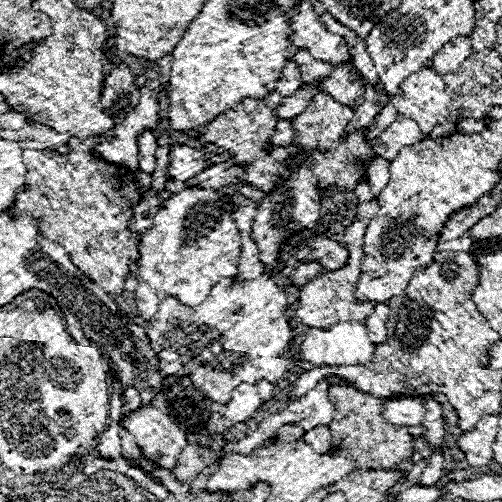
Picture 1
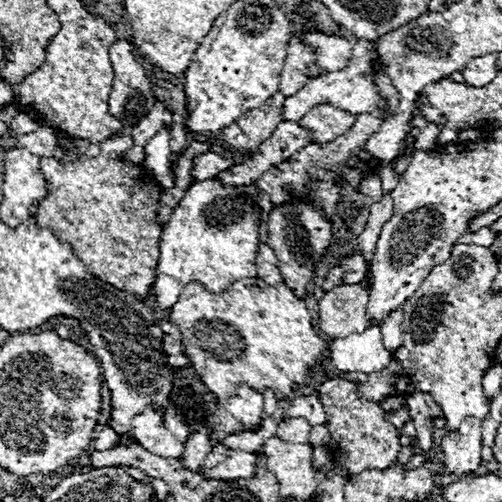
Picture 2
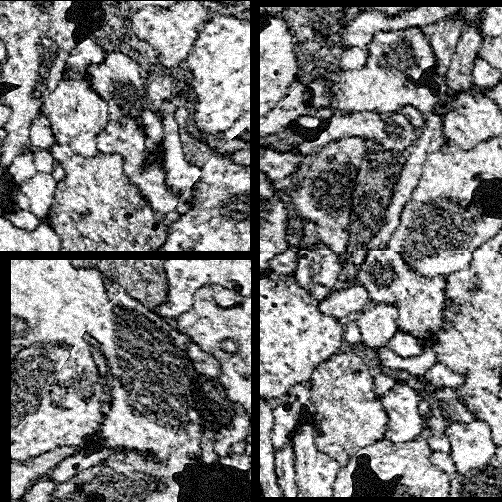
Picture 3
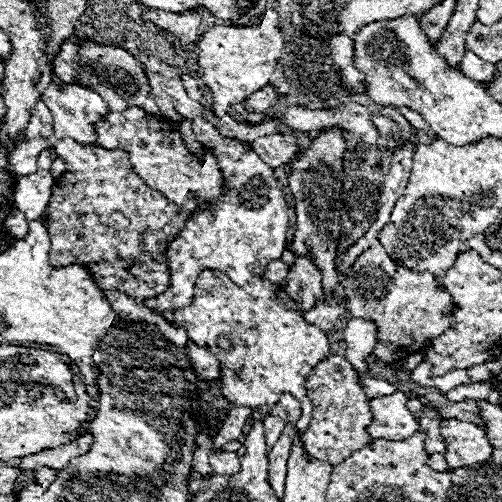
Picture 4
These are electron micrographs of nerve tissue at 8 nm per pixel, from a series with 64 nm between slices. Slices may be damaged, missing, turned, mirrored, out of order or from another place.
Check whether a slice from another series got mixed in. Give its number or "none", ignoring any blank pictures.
none

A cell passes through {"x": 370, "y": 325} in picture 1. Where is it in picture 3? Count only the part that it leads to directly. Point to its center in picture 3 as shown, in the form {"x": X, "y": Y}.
{"x": 403, "y": 343}

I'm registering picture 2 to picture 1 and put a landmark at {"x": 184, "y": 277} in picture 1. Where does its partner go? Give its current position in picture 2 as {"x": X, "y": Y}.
{"x": 204, "y": 269}

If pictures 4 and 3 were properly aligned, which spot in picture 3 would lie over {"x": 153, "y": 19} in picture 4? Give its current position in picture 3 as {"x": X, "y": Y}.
{"x": 151, "y": 20}

